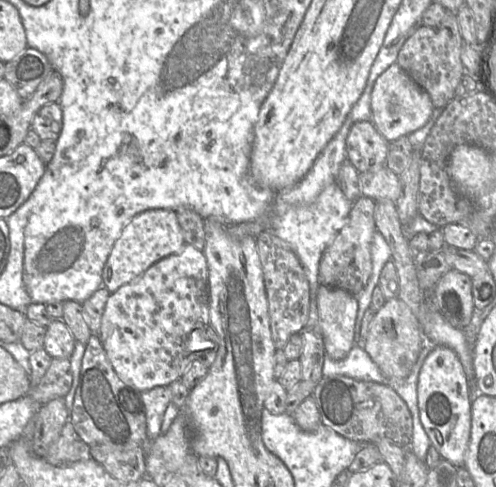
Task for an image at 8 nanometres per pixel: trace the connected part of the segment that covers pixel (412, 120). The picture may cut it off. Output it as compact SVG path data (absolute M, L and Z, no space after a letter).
M396 62L376 79L371 92L371 122L389 143L422 128L429 121L433 110L428 93Z

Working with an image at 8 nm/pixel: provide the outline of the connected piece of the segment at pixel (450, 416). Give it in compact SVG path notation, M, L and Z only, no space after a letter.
M435 345L435 348L426 357L419 375L418 407L420 420L431 444L439 451L442 458L457 467L465 467L465 457L471 434L471 403L471 385L458 355L447 346Z

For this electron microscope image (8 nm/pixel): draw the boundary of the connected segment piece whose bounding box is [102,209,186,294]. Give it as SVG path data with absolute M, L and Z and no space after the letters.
M150 209L135 215L115 241L102 272L103 284L110 294L130 283L157 261L178 253L185 246L177 213L172 209Z

